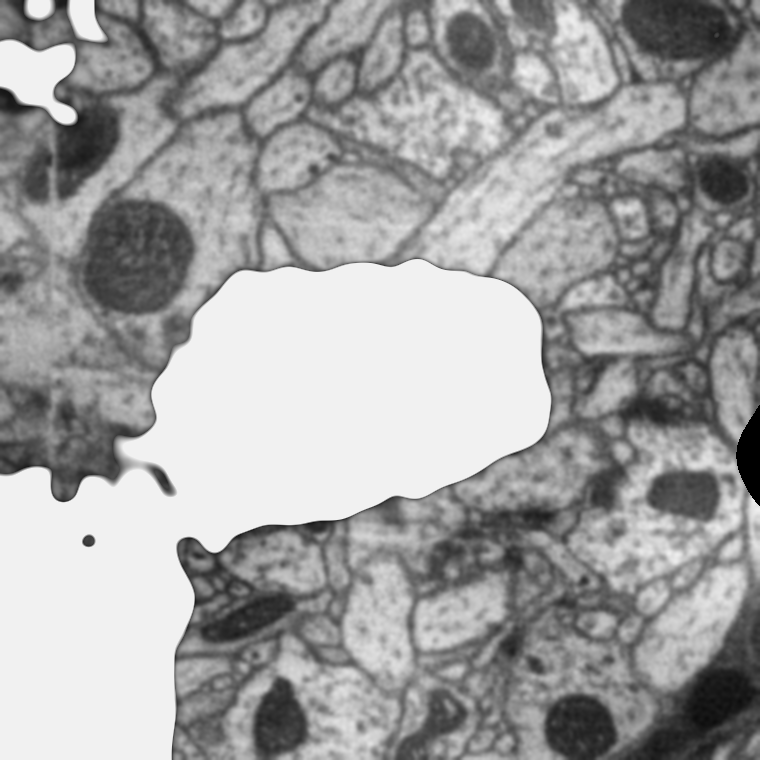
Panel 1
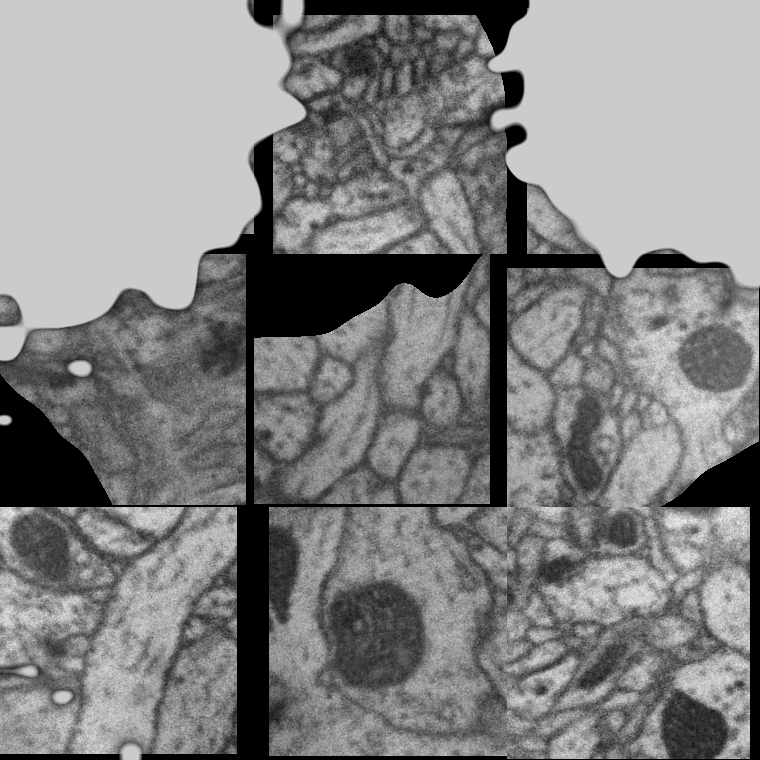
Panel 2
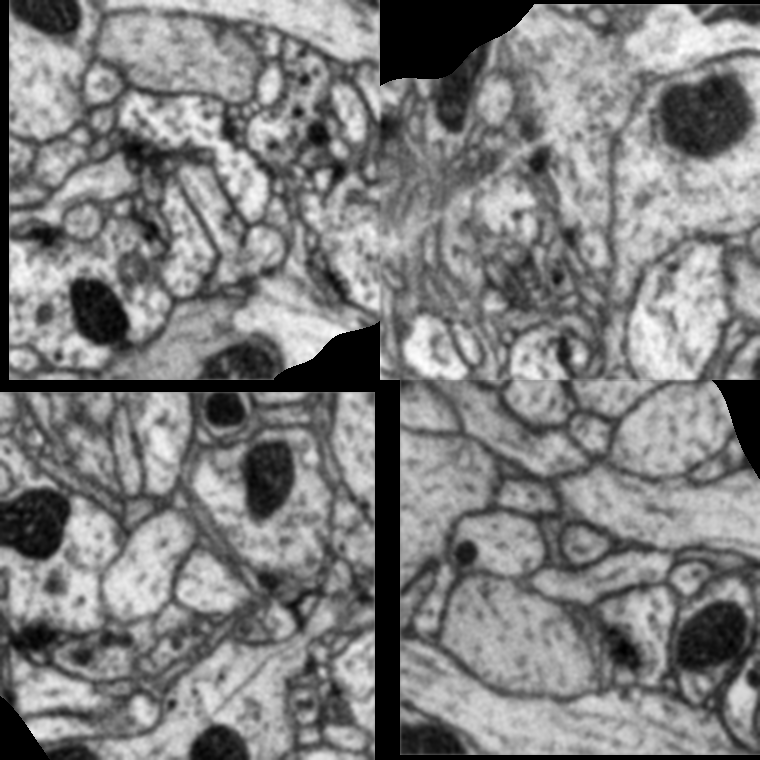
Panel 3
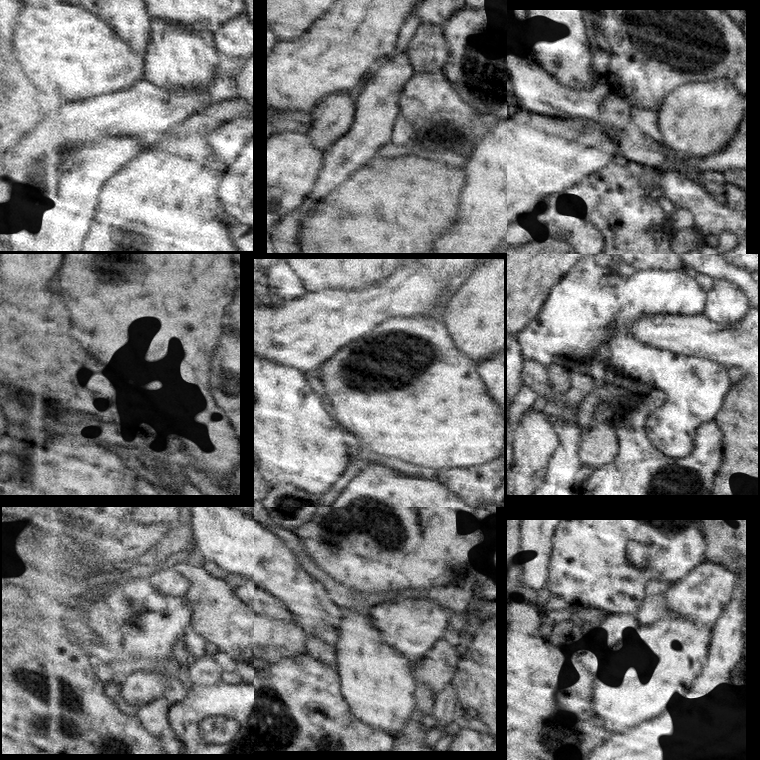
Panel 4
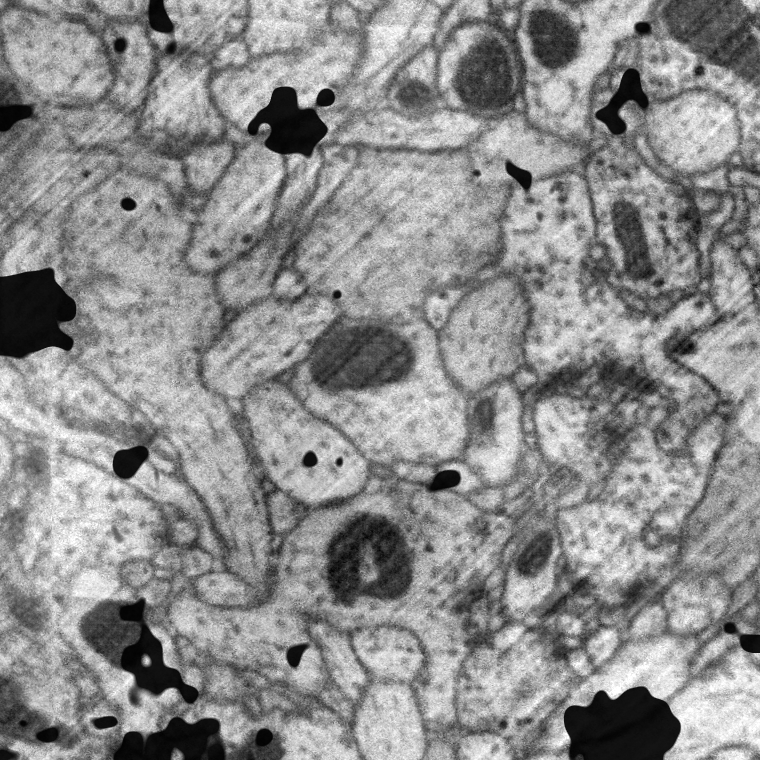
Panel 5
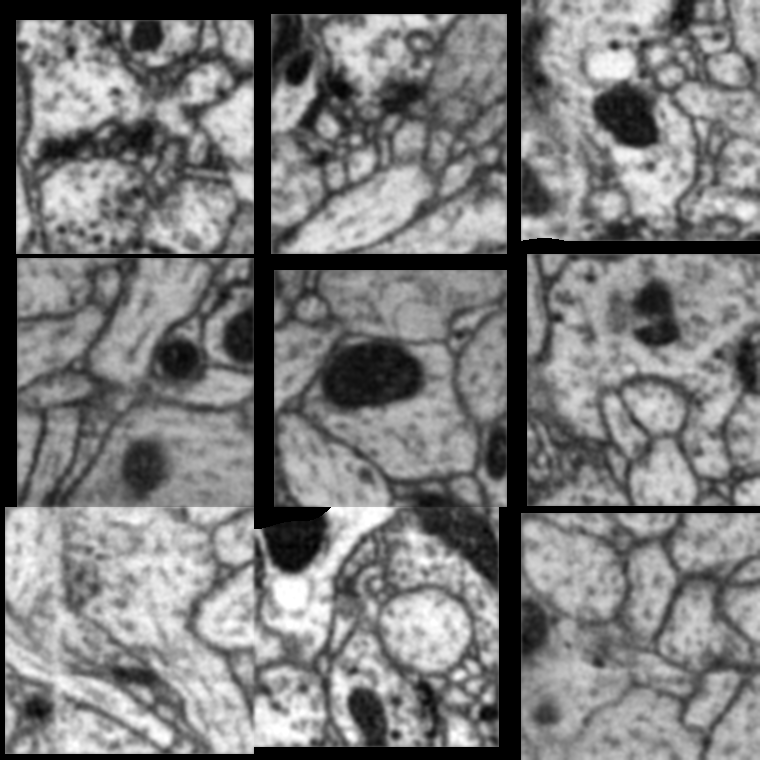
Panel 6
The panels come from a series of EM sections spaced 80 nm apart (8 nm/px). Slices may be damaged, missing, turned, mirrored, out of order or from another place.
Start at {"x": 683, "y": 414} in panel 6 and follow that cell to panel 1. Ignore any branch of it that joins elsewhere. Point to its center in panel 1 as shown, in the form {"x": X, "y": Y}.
{"x": 460, "y": 614}

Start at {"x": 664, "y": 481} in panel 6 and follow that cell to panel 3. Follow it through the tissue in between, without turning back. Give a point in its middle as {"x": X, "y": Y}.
{"x": 140, "y": 585}

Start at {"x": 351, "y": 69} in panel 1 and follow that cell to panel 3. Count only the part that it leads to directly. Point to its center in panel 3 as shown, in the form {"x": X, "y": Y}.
{"x": 582, "y": 547}

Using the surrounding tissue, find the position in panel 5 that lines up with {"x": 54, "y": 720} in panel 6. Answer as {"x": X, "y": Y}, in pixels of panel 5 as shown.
{"x": 49, "y": 473}

